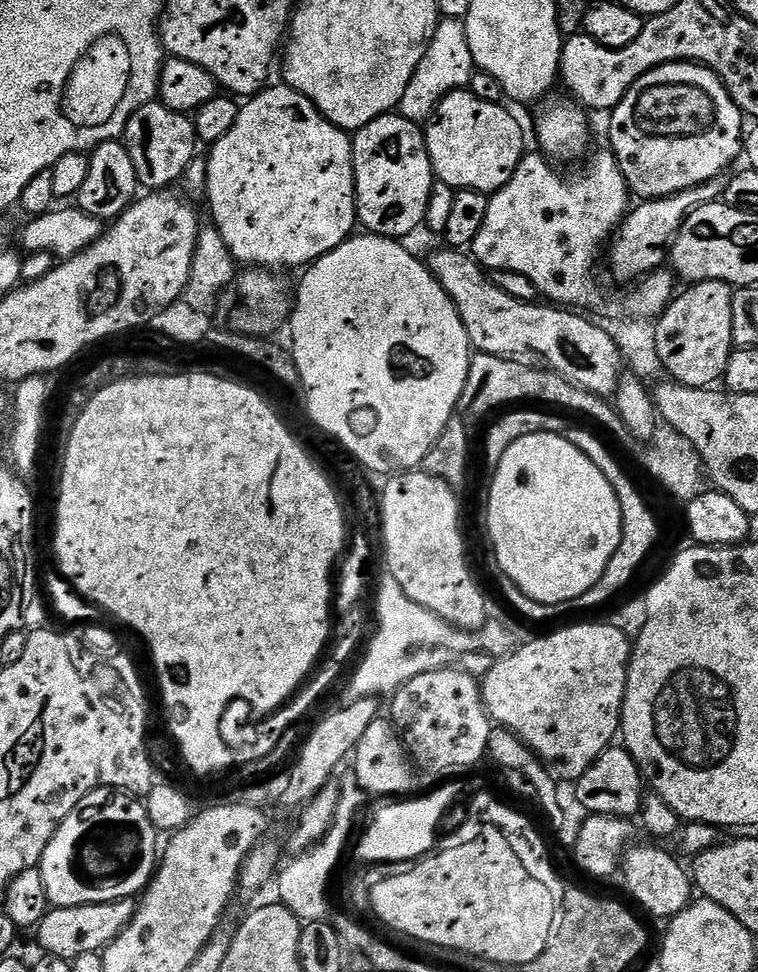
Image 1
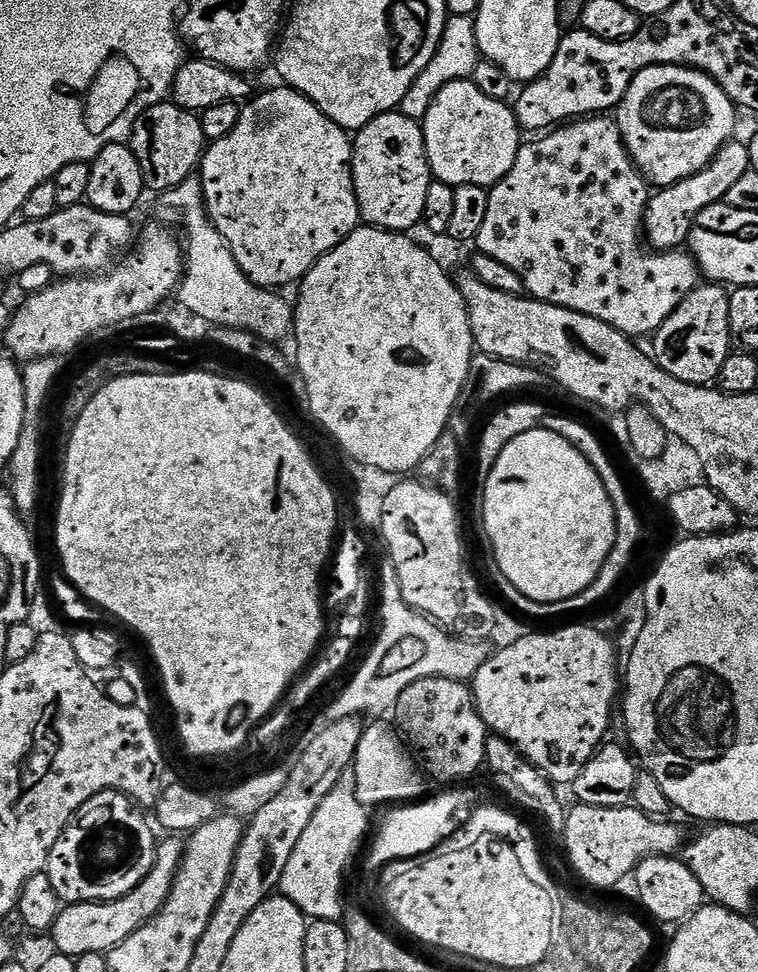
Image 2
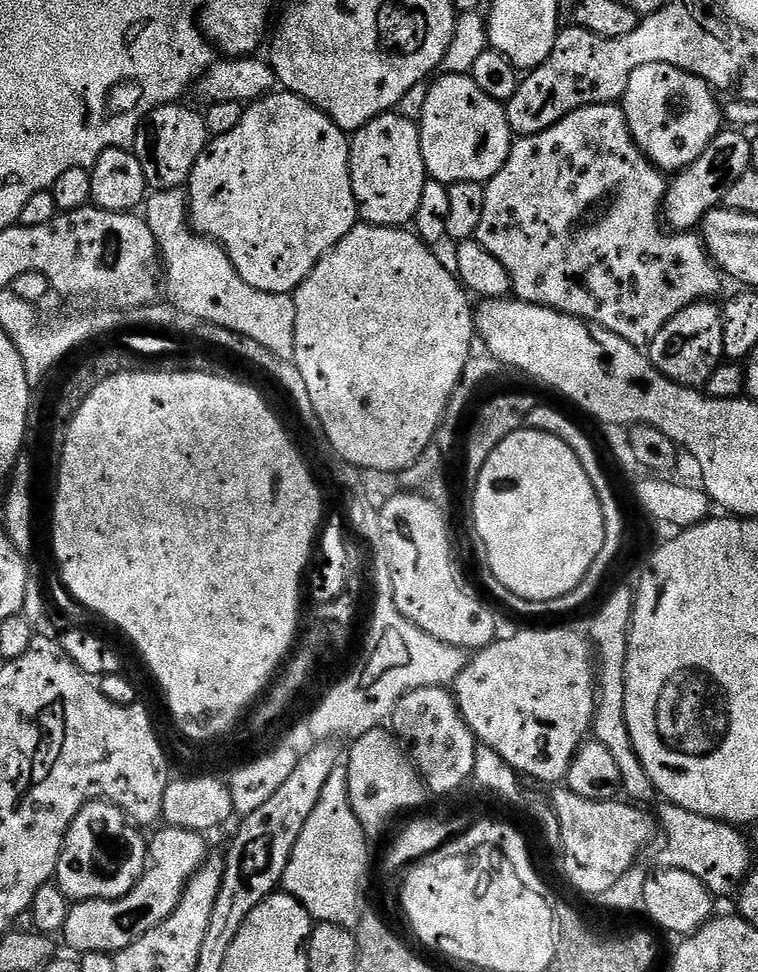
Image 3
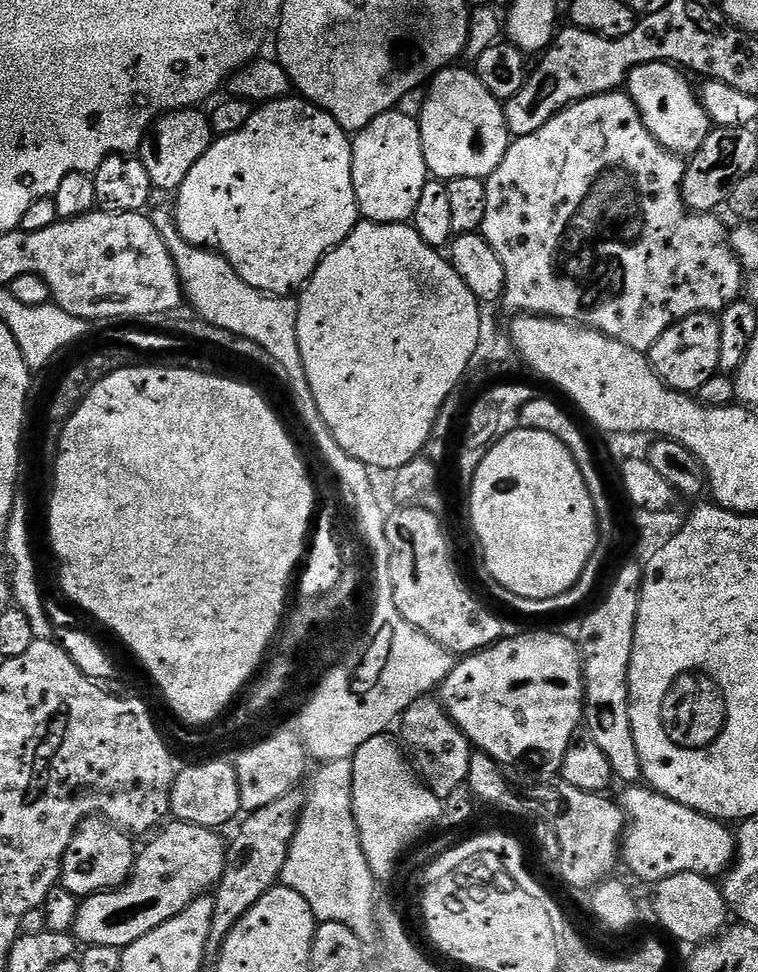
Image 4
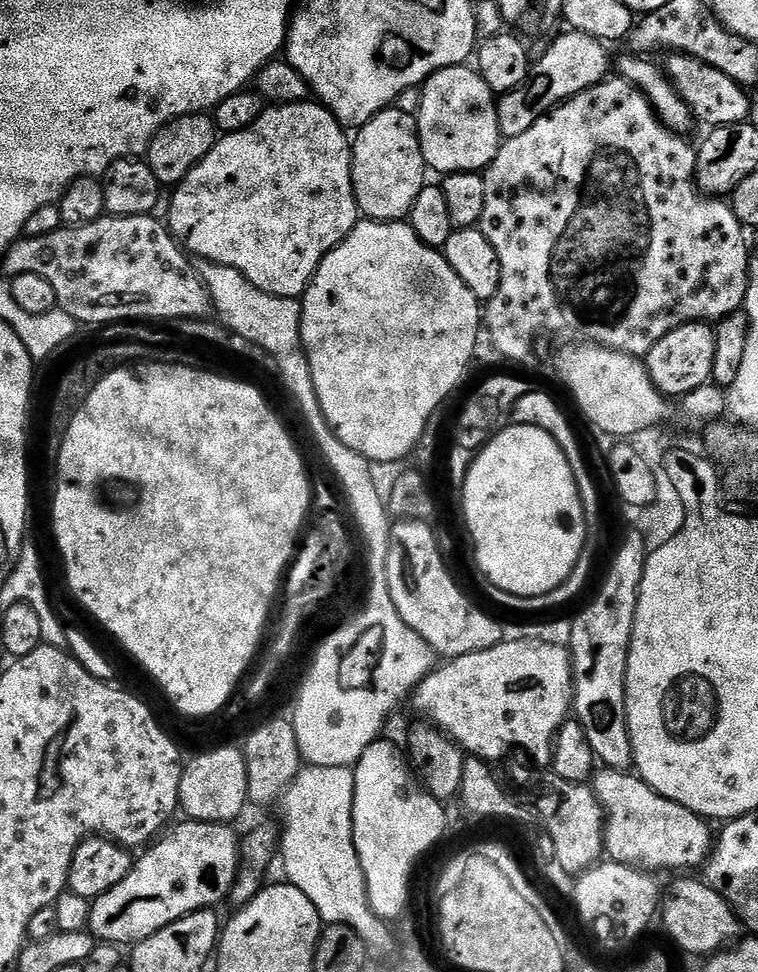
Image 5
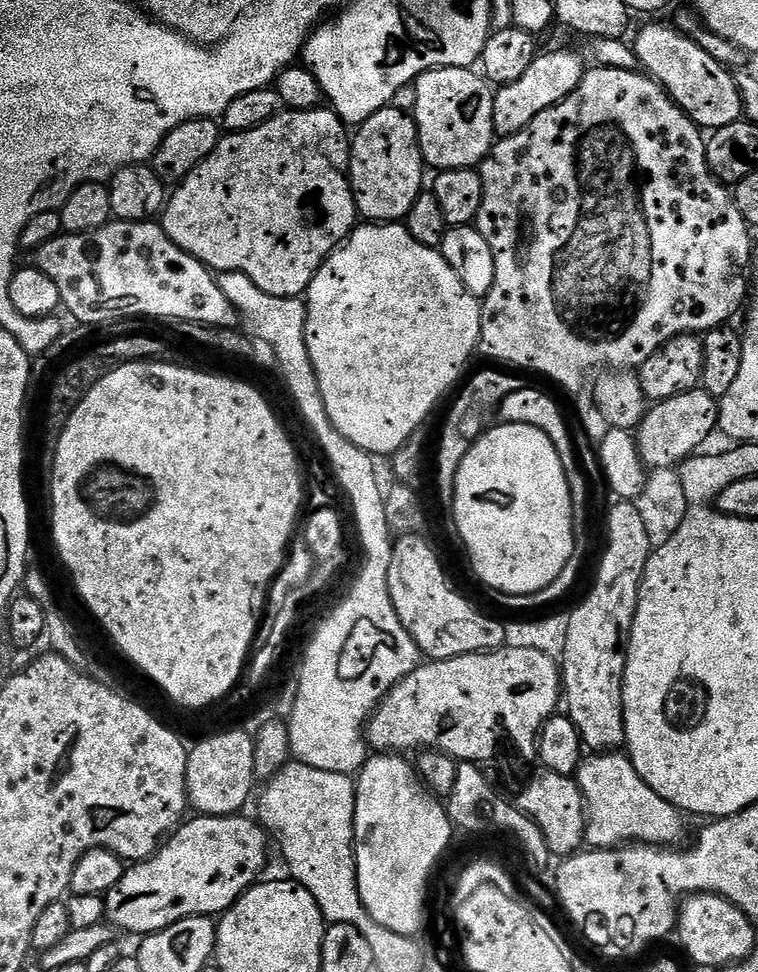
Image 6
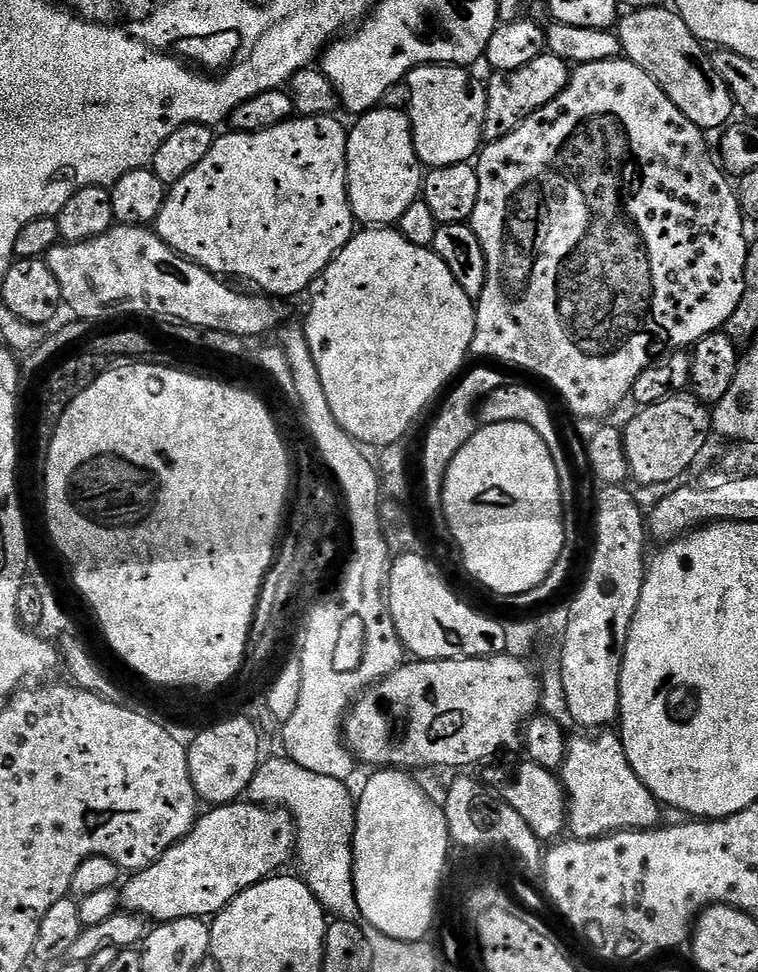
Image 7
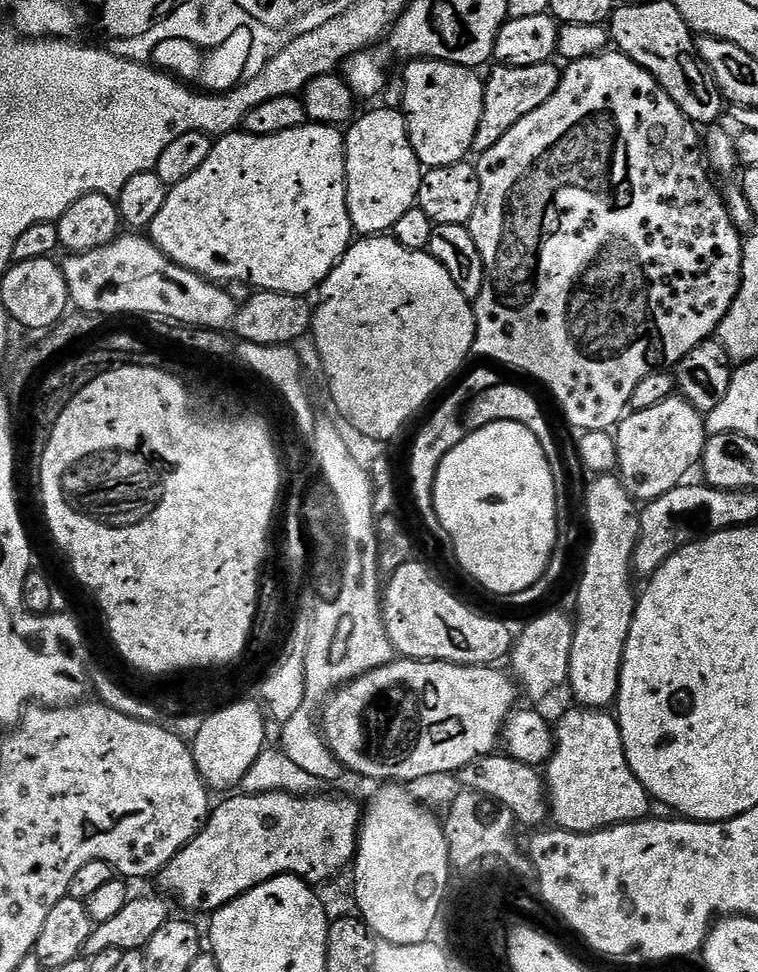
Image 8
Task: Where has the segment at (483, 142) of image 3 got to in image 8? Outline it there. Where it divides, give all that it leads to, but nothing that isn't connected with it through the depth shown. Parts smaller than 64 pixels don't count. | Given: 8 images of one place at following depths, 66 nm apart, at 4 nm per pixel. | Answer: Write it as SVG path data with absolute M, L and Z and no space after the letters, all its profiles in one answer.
M416 58L404 72L404 102L402 111L408 123L410 142L414 146L414 154L419 158L425 169L438 166L459 164L464 155L472 152L474 134L478 134L478 122L482 118L482 102L484 101L484 80L476 77L471 68L463 68L460 64L451 64L445 60Z

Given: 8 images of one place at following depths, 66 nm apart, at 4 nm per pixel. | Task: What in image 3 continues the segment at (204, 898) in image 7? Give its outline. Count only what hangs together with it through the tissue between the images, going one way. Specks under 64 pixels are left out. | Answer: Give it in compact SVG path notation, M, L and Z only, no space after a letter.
M164 826L161 829L161 832L154 833L148 840L148 864L144 868L143 876L125 896L119 896L116 900L81 900L69 907L62 939L73 948L71 949L73 953L107 952L115 954L121 952L123 948L130 947L135 940L142 938L142 934L154 930L154 926L166 922L166 918L174 914L190 878L203 866L210 849L204 845L205 837L199 832L171 826Z

